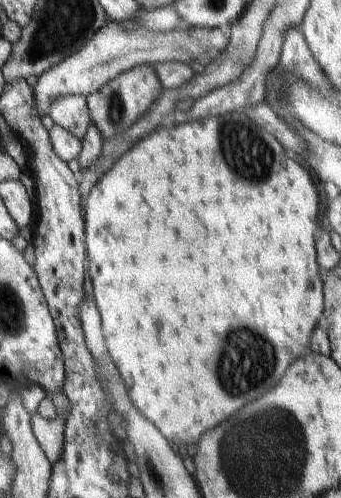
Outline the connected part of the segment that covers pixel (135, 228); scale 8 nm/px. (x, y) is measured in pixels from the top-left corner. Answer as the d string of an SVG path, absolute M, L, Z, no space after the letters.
M242 110L221 117L205 117L203 121L187 121L183 125L161 125L155 133L133 145L133 149L99 179L85 198L84 210L89 275L107 353L125 383L131 403L161 431L167 441L178 446L196 444L205 431L215 429L245 403L267 393L293 361L307 354L305 349L310 349L311 333L317 328L324 310L322 270L315 251L319 193L311 175L287 155L271 133L251 121Z

